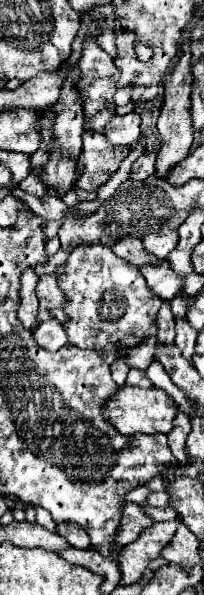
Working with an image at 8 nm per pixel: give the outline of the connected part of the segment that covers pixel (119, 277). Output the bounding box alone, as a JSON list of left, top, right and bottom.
[56,244,162,352]

